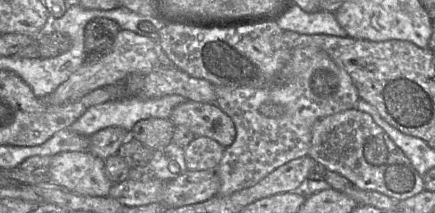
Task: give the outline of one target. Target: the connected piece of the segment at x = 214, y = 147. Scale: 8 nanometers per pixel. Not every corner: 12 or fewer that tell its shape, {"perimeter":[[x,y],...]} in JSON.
{"perimeter":[[204,136],[184,149],[187,170],[217,170],[225,148]]}

